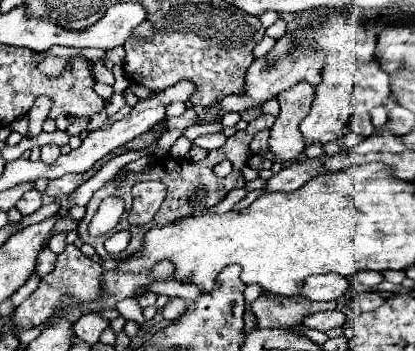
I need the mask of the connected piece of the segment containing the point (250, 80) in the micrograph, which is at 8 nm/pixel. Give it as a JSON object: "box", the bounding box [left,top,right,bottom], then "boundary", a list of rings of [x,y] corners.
{"box":[197,35,323,123],"boundary":[[[287,35],[287,37],[281,37],[277,41],[277,45],[261,59],[255,59],[251,63],[251,67],[247,69],[247,75],[245,75],[245,91],[239,93],[239,95],[227,95],[221,103],[217,105],[211,105],[207,107],[207,115],[203,117],[197,117],[197,123],[213,123],[219,119],[221,113],[229,113],[229,111],[247,111],[251,107],[257,107],[257,105],[263,105],[265,101],[269,99],[275,99],[281,91],[285,89],[291,89],[291,85],[295,83],[301,83],[301,81],[307,81],[309,85],[317,85],[321,81],[321,67],[323,67],[323,53],[311,53],[309,51],[301,51],[301,53],[291,53],[293,49],[293,37]]]}

